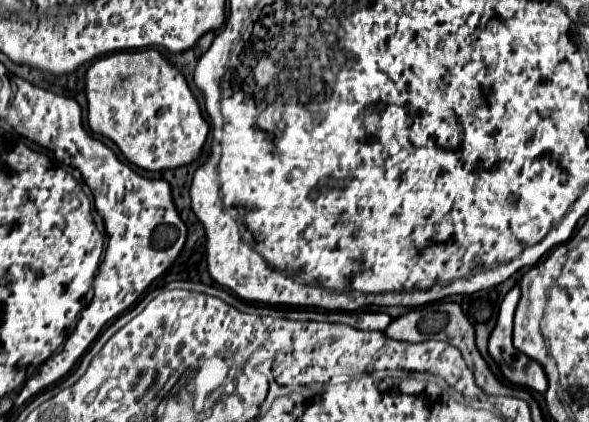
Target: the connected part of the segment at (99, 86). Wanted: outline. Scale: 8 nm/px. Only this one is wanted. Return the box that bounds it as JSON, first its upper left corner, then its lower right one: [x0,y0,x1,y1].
[84,49,210,171]

